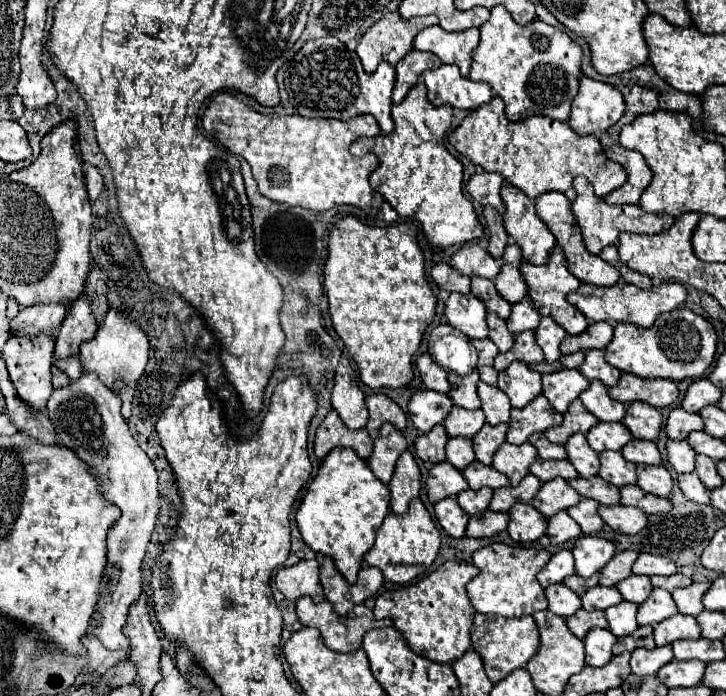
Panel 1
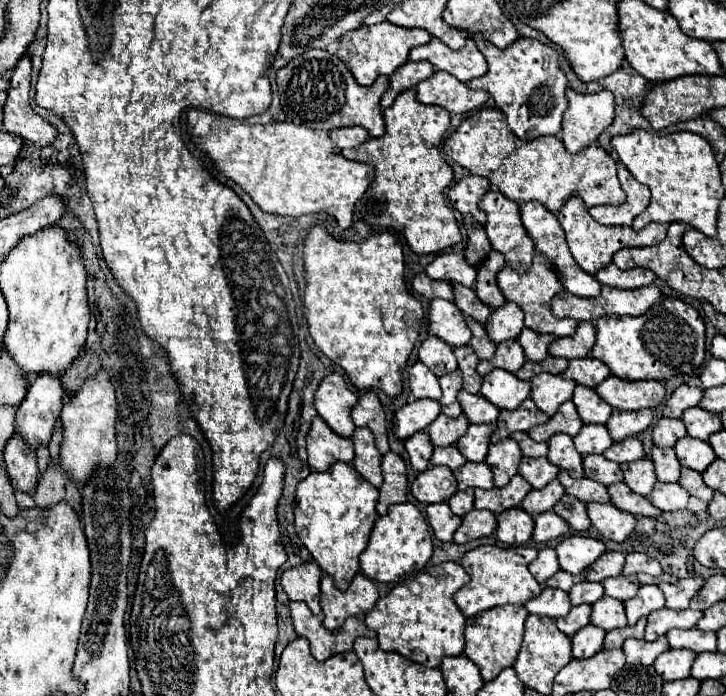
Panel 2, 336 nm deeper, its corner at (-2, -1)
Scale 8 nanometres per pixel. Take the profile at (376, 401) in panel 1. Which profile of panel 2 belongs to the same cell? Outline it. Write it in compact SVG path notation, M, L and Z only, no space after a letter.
M365 392L365 394L359 398L357 406L355 406L353 412L351 412L351 418L353 418L353 424L355 424L355 426L367 426L367 428L375 434L377 450L379 450L381 454L387 454L387 452L389 452L387 420L385 420L381 402L379 402L379 398L377 398L375 392Z

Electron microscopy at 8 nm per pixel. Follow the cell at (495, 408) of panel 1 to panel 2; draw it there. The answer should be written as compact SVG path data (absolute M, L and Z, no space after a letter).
M467 390L459 392L459 404L463 414L469 418L471 424L493 424L497 422L499 408L485 400L481 394L471 394Z

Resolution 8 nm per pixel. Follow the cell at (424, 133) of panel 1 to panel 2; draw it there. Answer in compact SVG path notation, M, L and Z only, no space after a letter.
M407 90L397 96L391 108L383 110L383 118L385 118L385 134L381 138L369 138L361 146L341 152L349 160L365 162L375 168L375 182L371 184L367 196L355 204L355 216L369 226L375 226L375 228L383 226L383 228L393 228L401 232L407 244L411 246L411 250L417 254L435 254L435 252L441 252L443 248L459 244L463 236L461 236L457 218L453 210L445 204L445 188L453 180L453 170L443 160L439 150L441 138L449 128L449 112L441 106L421 104L417 100L417 92Z

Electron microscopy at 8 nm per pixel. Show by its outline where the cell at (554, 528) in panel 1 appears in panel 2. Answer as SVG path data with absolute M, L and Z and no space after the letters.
M553 510L551 512L545 512L545 514L539 514L535 518L533 540L537 544L545 544L545 542L563 538L567 534L569 534L569 524L561 516L557 516Z

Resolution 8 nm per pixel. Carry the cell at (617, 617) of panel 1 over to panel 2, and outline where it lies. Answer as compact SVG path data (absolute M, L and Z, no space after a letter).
M603 596L601 600L597 600L593 604L593 612L591 612L591 624L603 628L603 630L615 630L615 628L623 628L627 626L627 618L625 618L625 606L623 602Z

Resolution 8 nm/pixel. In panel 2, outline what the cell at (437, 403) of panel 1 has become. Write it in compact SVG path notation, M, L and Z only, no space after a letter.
M413 400L397 410L395 414L395 434L399 440L407 440L415 432L425 430L441 414L441 404L437 400Z

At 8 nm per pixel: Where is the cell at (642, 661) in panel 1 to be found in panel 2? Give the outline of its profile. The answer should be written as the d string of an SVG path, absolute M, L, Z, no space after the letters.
M659 636L655 642L647 642L647 640L635 640L635 638L627 638L623 644L623 652L627 656L627 664L643 664L643 666L651 666L653 660L661 654L669 650L669 642L665 636Z

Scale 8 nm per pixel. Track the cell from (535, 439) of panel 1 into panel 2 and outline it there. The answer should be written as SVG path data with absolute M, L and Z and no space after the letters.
M515 432L511 434L513 440L517 440L517 444L521 446L523 456L527 458L539 458L539 456L547 456L547 442L535 442L529 438L529 434L525 432Z

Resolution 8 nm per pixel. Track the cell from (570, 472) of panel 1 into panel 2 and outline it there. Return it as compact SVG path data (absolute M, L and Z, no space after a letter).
M523 458L519 464L519 474L533 488L545 488L551 480L557 478L559 468L553 466L547 458Z

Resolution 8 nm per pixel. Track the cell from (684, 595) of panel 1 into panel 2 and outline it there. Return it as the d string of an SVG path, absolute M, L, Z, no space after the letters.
M687 578L687 580L677 580L675 584L659 584L659 588L665 594L667 600L667 608L673 610L685 610L689 608L689 600L699 592L699 588L703 586L703 578Z

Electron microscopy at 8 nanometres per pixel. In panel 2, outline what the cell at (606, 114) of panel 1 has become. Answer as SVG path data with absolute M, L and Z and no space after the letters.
M567 90L569 108L563 114L563 130L561 136L565 148L575 154L589 144L593 144L599 134L611 124L615 116L615 98L611 92L603 90L597 94L581 94L575 90Z

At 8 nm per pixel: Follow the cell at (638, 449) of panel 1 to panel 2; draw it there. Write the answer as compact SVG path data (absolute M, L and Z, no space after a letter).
M631 436L631 438L627 438L623 442L617 442L611 448L607 448L603 452L603 456L609 458L609 460L613 460L613 462L623 464L623 462L635 462L635 460L645 458L645 452L643 452L641 440L635 438L635 436Z

